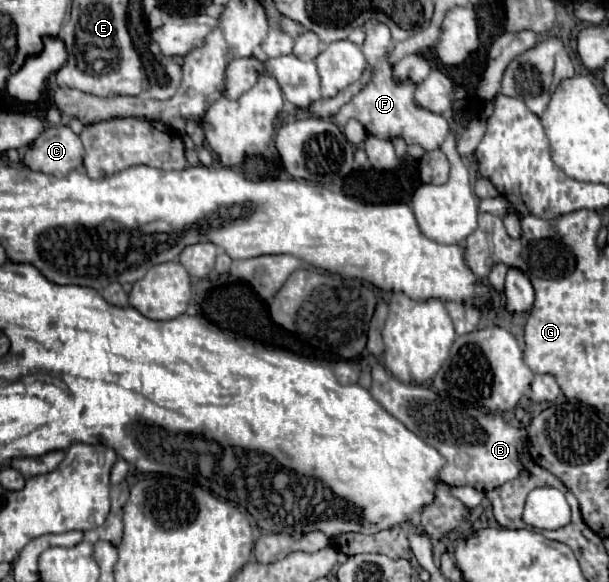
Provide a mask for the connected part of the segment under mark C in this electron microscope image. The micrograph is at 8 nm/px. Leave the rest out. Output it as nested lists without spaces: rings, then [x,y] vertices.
[[[59,125],[45,129],[45,133],[35,139],[25,153],[23,163],[33,171],[63,177],[71,169],[83,167],[83,155],[85,149],[81,139],[67,125]]]

